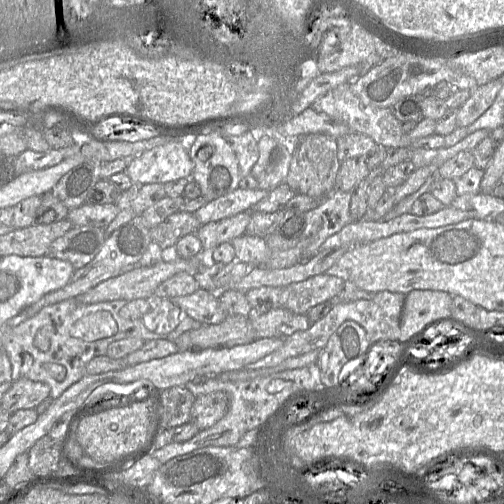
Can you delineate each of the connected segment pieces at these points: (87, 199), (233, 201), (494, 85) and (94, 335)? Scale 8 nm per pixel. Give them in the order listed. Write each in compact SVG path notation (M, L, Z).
M119 158L103 163L85 161L62 176L52 192L69 210L84 203L117 203L122 192L108 179L114 174L124 172L132 159Z
M239 187L226 195L209 201L194 214L201 225L218 221L241 212L251 211L252 207L265 198L268 192L261 188L241 189Z
M501 77L477 86L469 99L459 108L457 127L468 127L474 123L494 102L501 89Z
M100 310L84 315L70 329L70 336L93 342L113 336L117 332L117 324L108 311Z

